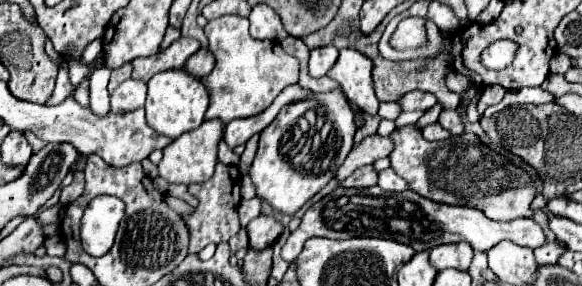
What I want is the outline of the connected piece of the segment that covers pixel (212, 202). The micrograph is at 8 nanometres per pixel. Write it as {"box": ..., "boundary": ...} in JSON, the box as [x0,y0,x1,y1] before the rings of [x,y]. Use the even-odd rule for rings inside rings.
{"box":[183,164,241,254],"boundary":[[[217,164],[215,166],[215,174],[203,182],[203,184],[189,184],[189,192],[193,196],[199,198],[199,206],[195,208],[195,212],[191,216],[183,216],[189,232],[191,232],[191,244],[189,244],[189,252],[197,254],[201,252],[207,244],[215,242],[227,242],[231,236],[235,236],[239,232],[239,216],[237,216],[237,206],[241,200],[239,194],[239,182],[241,182],[241,174],[235,166],[225,166],[225,164]]]}

